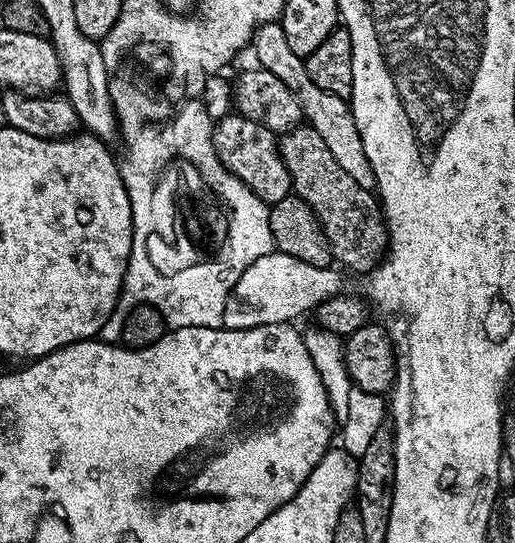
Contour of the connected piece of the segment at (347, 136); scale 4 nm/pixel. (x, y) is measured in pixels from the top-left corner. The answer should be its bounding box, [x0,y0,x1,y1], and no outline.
[252,22,376,190]

